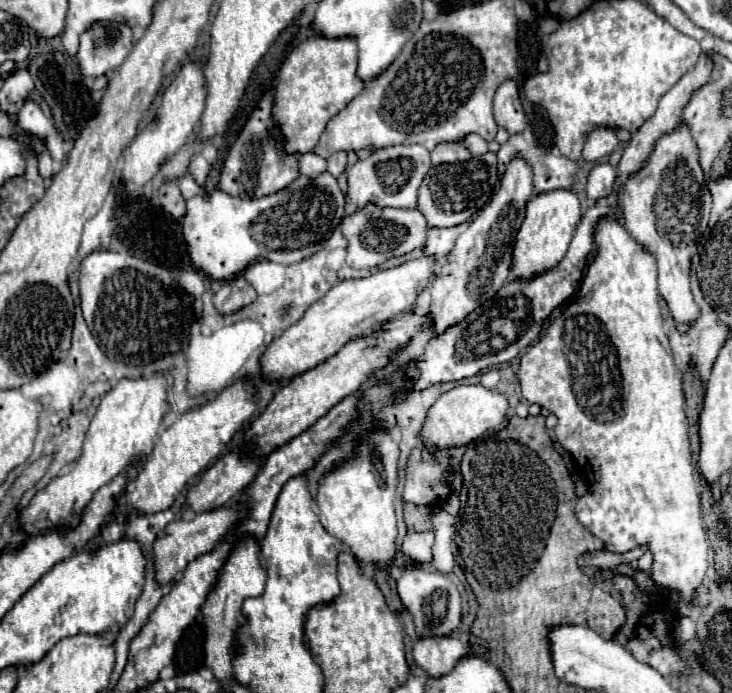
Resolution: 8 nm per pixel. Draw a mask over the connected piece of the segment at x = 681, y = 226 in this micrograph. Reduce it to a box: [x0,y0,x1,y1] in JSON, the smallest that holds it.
[620,122,710,332]

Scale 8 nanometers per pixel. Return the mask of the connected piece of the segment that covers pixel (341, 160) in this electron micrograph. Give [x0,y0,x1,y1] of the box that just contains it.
[328,152,346,176]

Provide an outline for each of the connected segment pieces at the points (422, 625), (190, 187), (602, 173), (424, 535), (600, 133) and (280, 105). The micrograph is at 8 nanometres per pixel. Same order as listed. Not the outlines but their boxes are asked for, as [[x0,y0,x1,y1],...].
[[398,568,460,638],[180,174,200,200],[588,162,616,200],[402,532,434,566],[582,128,618,162],[272,36,364,154]]

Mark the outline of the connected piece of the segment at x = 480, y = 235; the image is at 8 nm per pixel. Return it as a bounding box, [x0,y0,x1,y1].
[430,158,532,334]

